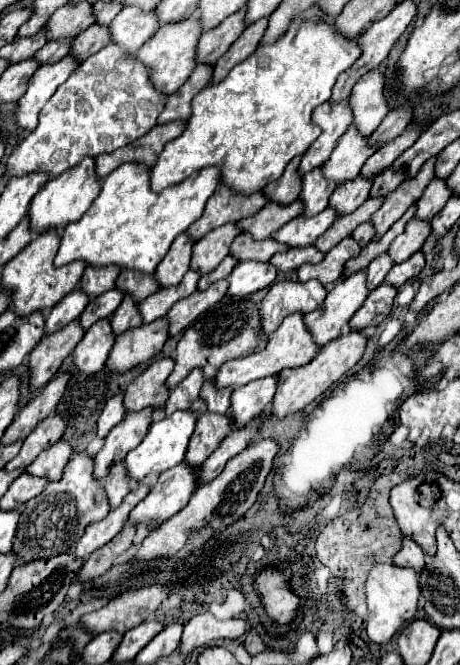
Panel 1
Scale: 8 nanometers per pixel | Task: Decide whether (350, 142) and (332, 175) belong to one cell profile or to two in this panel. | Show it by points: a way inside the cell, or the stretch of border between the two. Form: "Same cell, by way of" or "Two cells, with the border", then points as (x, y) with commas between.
Same cell, by way of (349, 159)

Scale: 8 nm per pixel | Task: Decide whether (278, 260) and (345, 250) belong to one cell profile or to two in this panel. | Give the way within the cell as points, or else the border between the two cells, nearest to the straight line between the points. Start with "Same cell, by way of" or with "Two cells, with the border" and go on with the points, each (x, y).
Two cells, with the border (295, 271), (299, 269), (299, 267), (302, 267), (304, 266), (304, 264), (307, 263), (320, 263), (325, 258), (325, 254)

